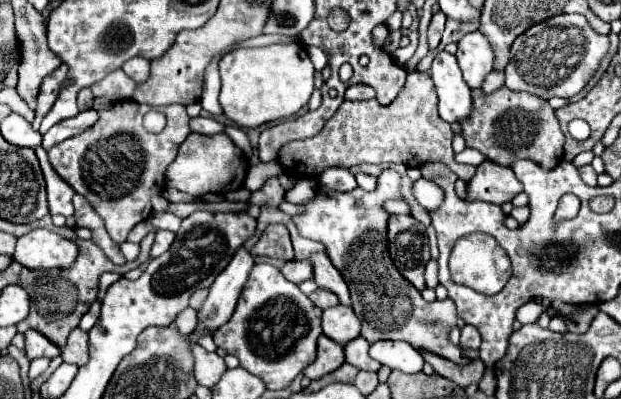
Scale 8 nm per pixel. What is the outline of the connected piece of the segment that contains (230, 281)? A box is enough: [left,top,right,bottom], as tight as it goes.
[198,247,252,331]

